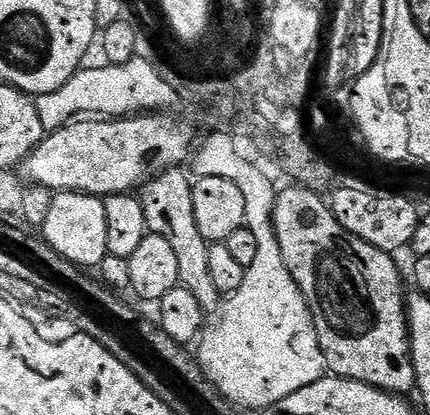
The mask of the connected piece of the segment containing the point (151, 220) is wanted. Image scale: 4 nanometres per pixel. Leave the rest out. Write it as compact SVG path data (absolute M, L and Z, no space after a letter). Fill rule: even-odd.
M183 167L172 168L161 176L155 176L139 189L138 199L144 207L146 226L154 236L166 238L178 257L179 287L190 290L194 298L202 306L206 314L216 314L221 311L222 297L218 286L210 278L210 245L202 233L198 231L198 222L194 222L194 198L192 197L193 177L184 173Z

